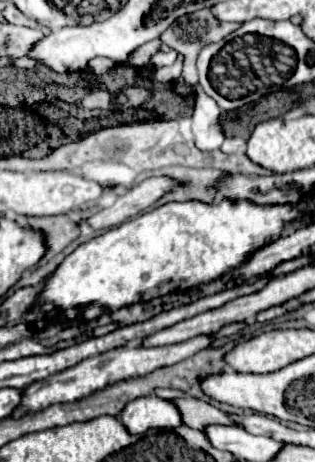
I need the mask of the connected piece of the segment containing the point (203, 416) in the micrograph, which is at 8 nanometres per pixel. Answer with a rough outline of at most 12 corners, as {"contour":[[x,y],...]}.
{"contour":[[170,399],[192,429],[234,425],[228,413],[202,399]]}

